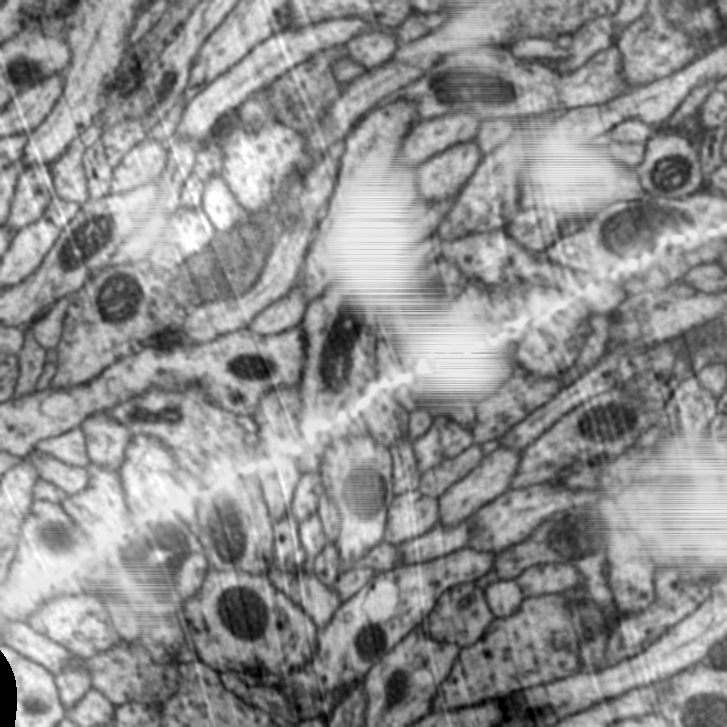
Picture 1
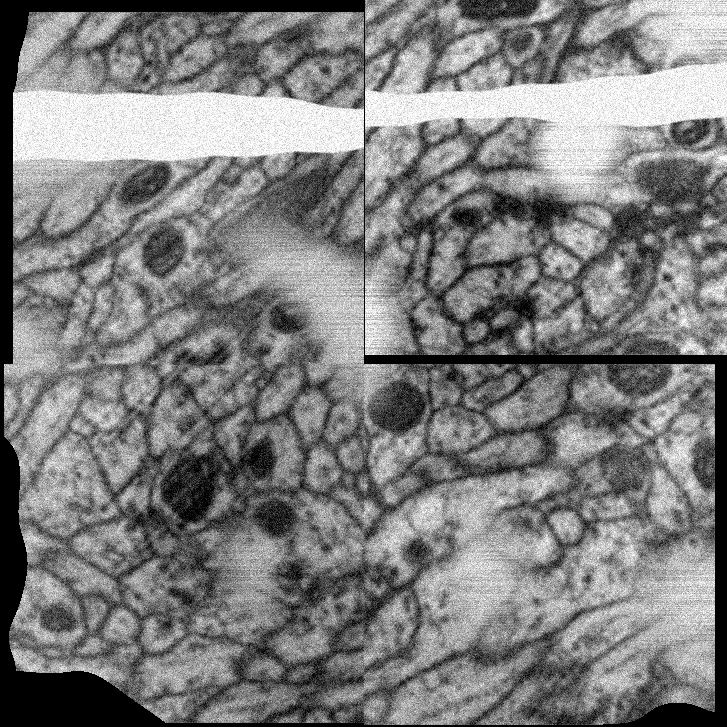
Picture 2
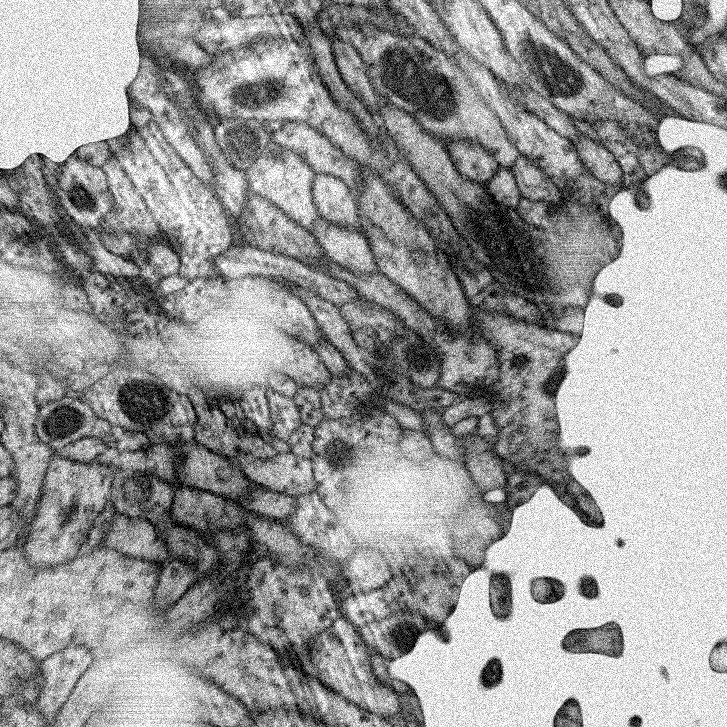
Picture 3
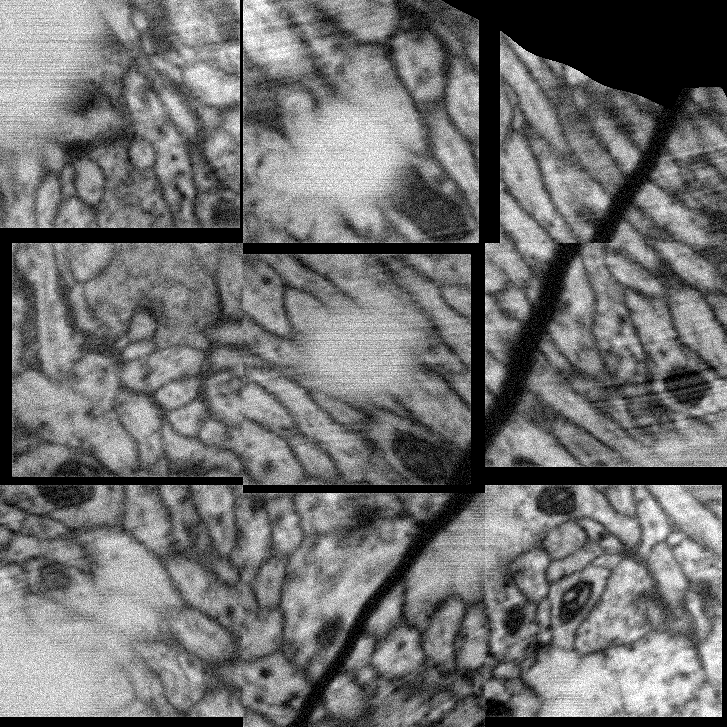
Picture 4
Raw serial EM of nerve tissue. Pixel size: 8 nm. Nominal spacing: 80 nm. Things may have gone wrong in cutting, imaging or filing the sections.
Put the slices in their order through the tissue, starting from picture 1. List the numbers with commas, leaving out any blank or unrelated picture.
1, 2, 3, 4

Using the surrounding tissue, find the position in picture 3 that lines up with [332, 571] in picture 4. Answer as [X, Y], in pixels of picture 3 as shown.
[343, 445]

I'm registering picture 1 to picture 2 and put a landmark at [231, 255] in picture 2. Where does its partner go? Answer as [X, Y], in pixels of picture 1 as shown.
[189, 305]

